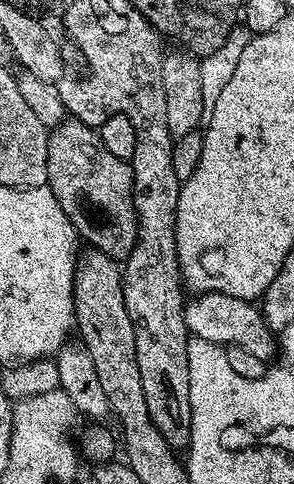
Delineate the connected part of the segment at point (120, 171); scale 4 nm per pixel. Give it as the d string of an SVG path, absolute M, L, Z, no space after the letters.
M74 119L64 120L62 125L50 130L47 146L49 175L46 188L51 190L57 203L61 203L61 211L65 211L69 223L73 223L76 234L86 244L88 241L91 249L100 249L116 261L126 262L139 238L139 224L135 214L135 177L131 173L130 164L117 158L105 147L105 143L92 126Z

